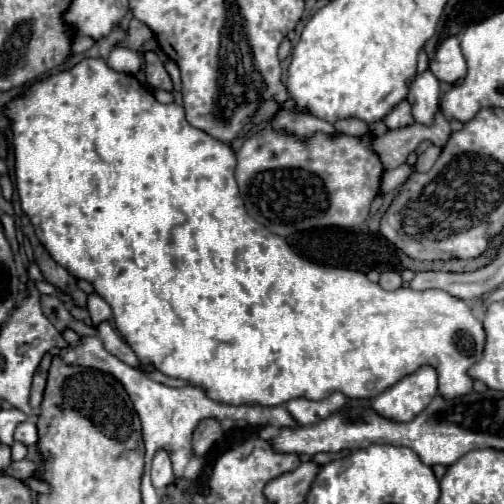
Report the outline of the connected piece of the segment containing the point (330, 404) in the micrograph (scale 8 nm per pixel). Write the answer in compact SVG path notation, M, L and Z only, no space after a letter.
M334 392L328 398L318 402L306 400L306 398L294 398L288 402L288 412L298 424L312 426L312 424L318 424L322 418L328 418L330 414L338 412L344 404L346 404L346 396Z

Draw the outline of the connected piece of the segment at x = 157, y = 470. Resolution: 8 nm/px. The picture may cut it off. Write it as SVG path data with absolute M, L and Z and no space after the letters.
M160 448L160 450L154 454L154 460L152 460L152 484L154 484L154 488L162 490L162 488L166 488L172 480L174 480L174 474L172 474L170 452L164 450L164 448Z

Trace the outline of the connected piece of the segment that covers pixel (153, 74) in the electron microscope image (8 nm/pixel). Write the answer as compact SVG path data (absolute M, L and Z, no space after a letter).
M148 50L148 52L144 52L144 60L146 60L146 80L148 80L148 84L152 84L154 88L172 90L170 76L164 70L160 56L154 50Z

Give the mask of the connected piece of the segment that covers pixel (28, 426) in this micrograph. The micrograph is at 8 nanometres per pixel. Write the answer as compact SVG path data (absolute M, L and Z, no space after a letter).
M20 422L20 424L16 426L14 440L24 442L26 446L36 444L36 442L38 442L38 430L36 430L36 424L34 424L34 422Z

